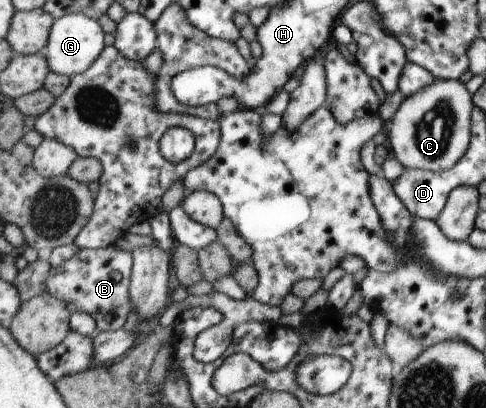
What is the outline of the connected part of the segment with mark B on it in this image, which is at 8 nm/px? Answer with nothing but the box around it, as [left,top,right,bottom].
[47,245,132,332]

